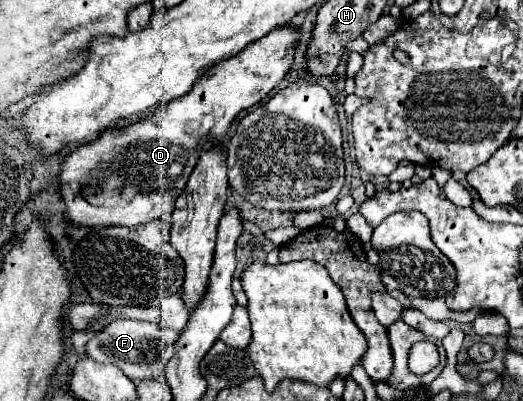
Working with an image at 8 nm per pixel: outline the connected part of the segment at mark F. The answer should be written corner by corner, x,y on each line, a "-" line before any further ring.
117,319
105,325
91,343
87,343
87,355
99,363
117,365
133,383
141,383
145,379
165,381
165,367
173,357
175,343
181,331
173,331
167,327
159,327
155,323
135,321
135,319

